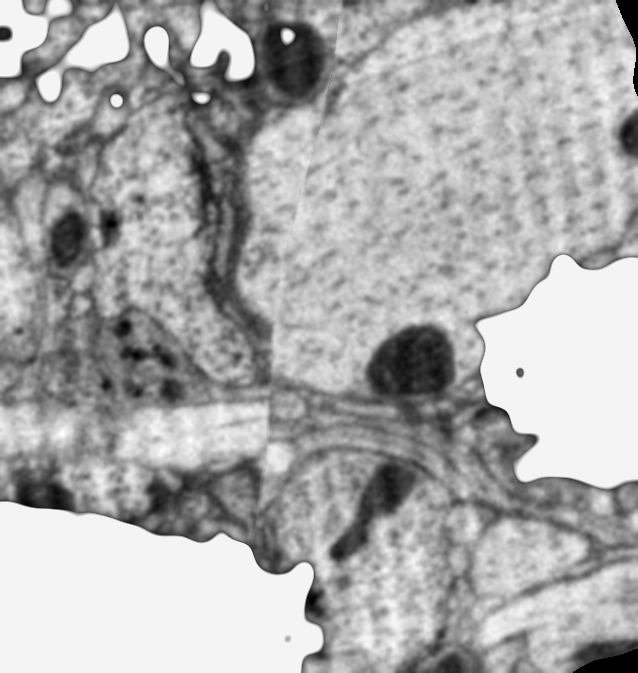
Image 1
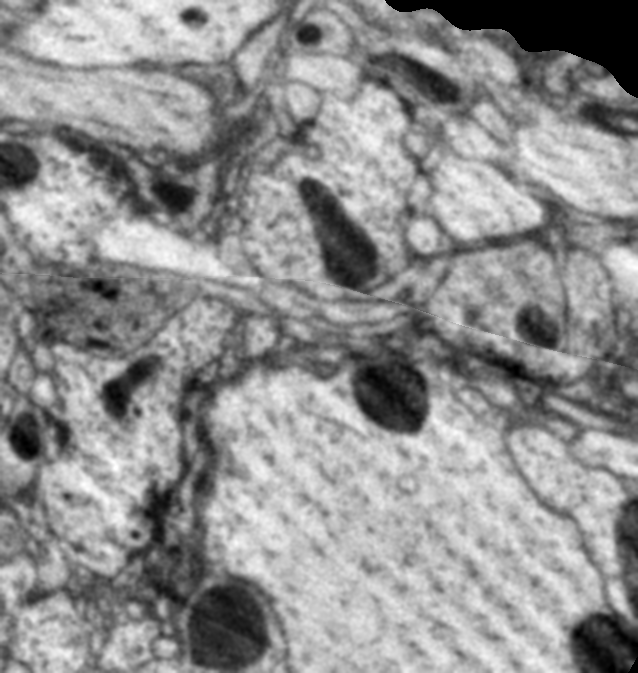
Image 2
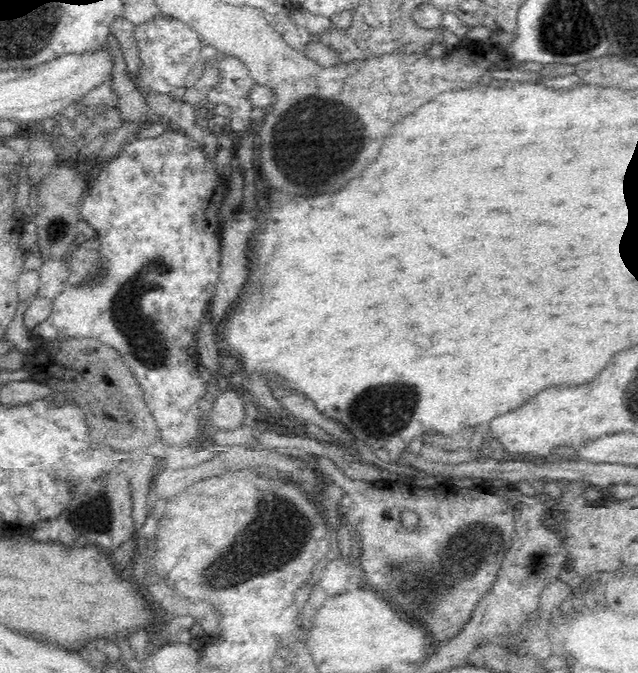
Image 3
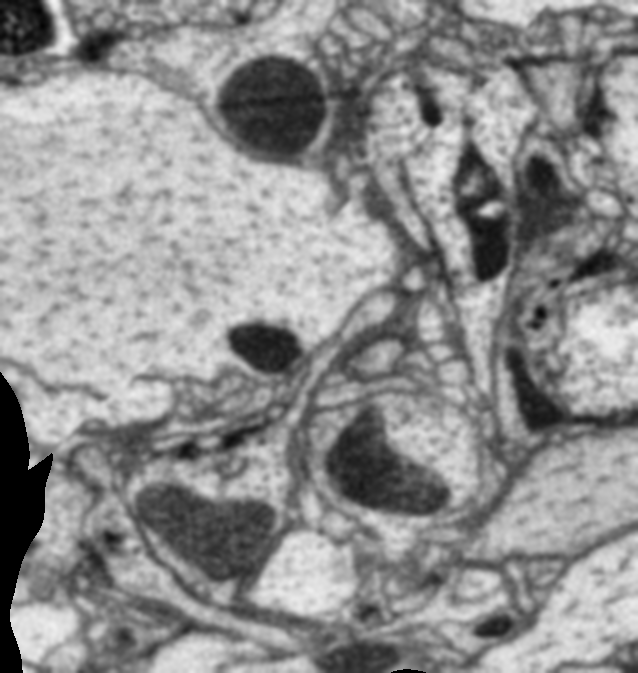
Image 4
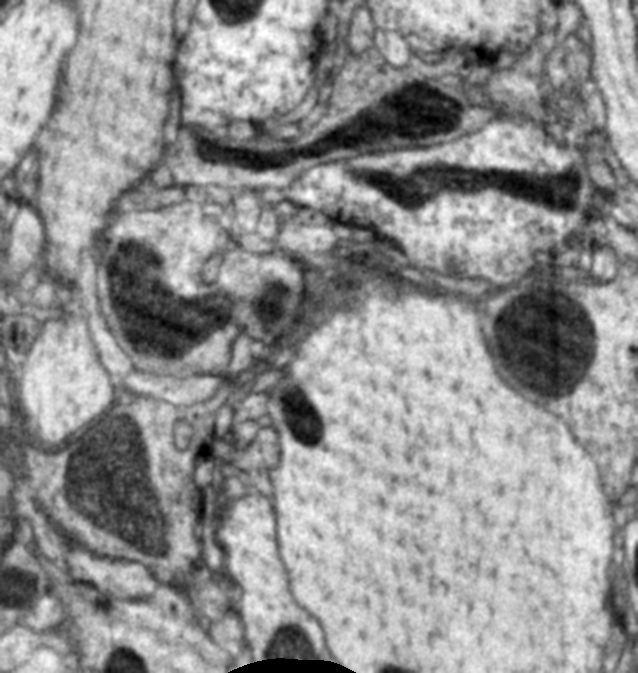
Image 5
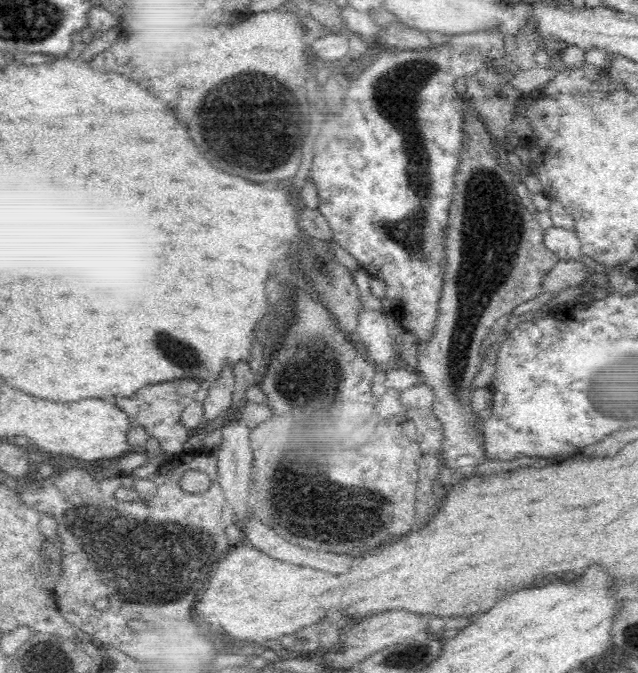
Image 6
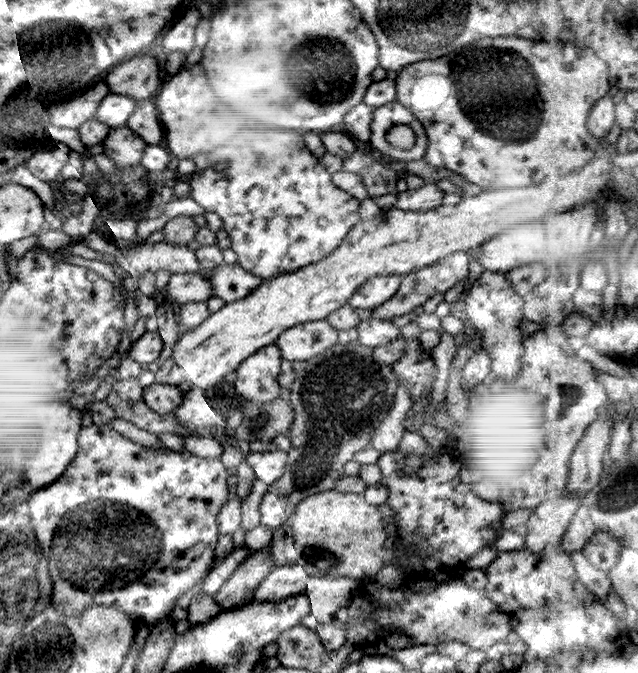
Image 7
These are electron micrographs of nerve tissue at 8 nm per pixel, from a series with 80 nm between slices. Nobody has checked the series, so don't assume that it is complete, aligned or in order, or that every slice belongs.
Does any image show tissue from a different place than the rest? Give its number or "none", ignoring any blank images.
7

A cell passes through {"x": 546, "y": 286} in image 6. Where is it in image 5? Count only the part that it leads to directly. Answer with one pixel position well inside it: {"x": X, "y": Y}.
{"x": 361, "y": 30}

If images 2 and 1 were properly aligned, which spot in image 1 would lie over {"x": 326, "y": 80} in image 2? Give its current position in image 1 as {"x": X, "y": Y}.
{"x": 344, "y": 659}

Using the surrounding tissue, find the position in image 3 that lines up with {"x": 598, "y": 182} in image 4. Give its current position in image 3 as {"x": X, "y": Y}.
{"x": 37, "y": 291}

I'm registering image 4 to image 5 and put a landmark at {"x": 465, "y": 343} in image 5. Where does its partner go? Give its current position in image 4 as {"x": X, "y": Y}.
{"x": 281, "y": 191}

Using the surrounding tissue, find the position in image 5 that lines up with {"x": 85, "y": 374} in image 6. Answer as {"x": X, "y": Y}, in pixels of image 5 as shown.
{"x": 300, "y": 530}

